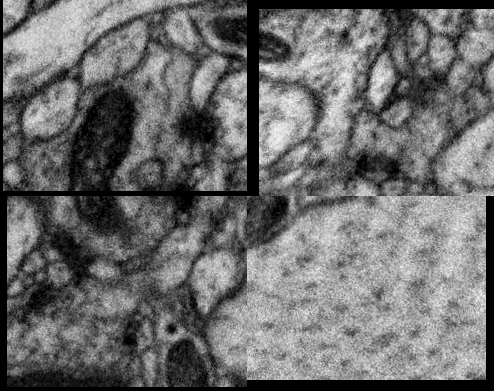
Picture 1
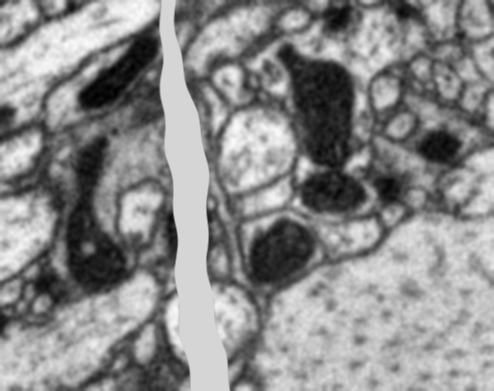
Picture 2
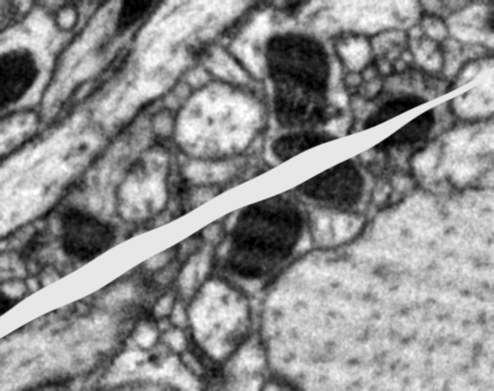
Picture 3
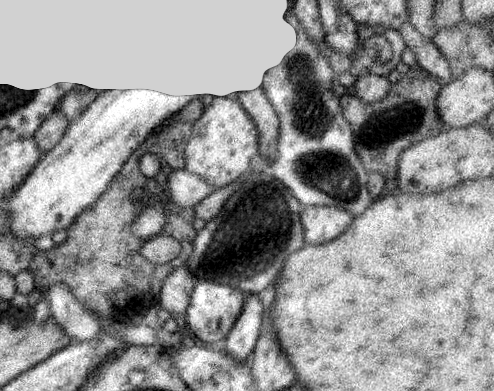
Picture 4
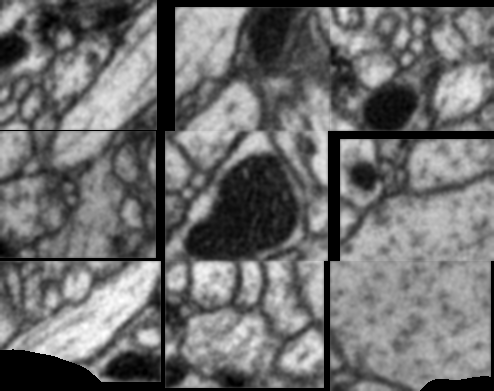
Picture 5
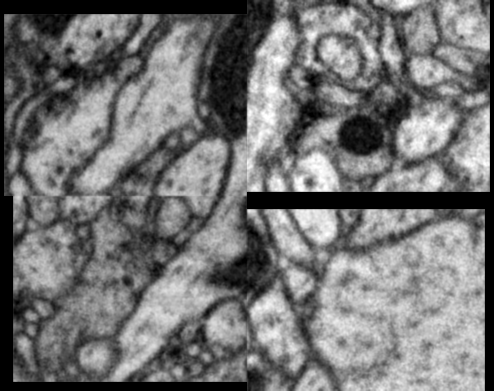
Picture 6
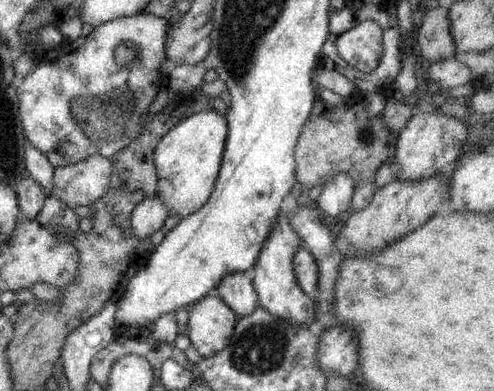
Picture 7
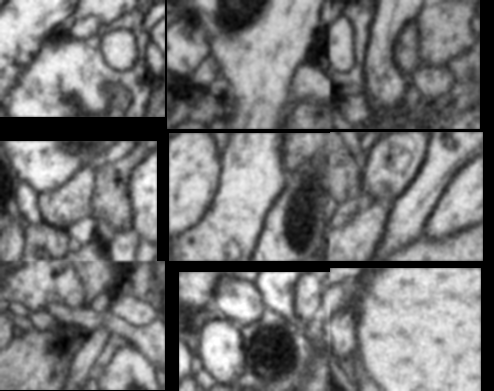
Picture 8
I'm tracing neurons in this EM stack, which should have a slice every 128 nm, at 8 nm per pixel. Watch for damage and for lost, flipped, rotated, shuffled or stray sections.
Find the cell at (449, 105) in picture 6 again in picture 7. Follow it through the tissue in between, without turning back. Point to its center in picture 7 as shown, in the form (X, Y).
(432, 143)

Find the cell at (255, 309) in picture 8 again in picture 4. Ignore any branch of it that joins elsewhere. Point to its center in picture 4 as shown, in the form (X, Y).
(241, 341)

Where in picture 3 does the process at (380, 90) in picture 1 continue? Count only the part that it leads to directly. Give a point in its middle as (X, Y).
(355, 51)

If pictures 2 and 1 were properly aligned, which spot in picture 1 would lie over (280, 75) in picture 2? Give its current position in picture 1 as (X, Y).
(273, 69)

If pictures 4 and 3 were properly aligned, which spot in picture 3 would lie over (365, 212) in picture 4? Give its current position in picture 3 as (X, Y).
(368, 225)

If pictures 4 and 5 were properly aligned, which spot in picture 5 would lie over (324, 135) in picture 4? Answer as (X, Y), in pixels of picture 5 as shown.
(335, 115)

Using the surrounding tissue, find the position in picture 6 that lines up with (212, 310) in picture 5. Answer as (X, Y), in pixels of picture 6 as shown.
(228, 351)

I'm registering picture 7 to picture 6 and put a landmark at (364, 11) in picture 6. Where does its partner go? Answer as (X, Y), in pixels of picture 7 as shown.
(388, 5)

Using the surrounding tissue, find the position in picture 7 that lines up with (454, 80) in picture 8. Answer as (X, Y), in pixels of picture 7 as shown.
(476, 82)

